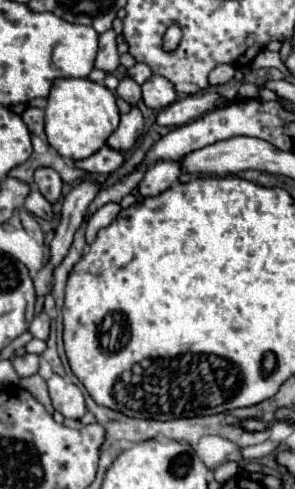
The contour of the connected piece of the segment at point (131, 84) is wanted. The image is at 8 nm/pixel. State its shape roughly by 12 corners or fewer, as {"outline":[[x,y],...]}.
{"outline":[[131,77],[119,81],[117,95],[129,105],[141,101],[141,85]]}

